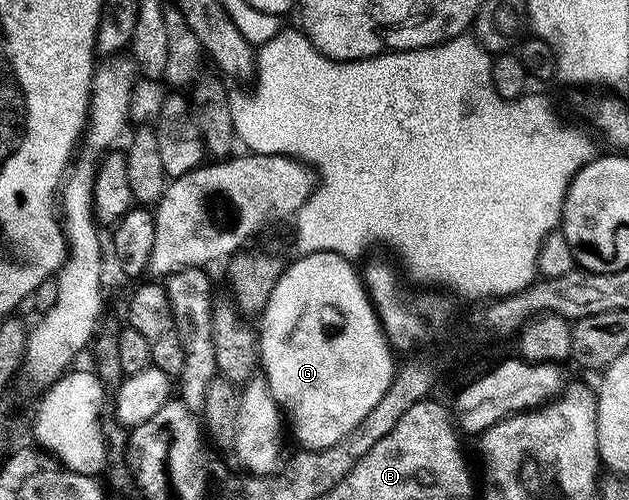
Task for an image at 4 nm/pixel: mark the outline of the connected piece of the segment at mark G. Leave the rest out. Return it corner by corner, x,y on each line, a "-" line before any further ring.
328,251
299,255
286,264
261,314
263,331
258,332
261,365
269,371
267,380
289,420
290,434
291,431
295,434
304,451
329,449
329,445
337,445
337,441
353,433
395,380
396,352
381,316
371,303
362,274
355,267
344,255

